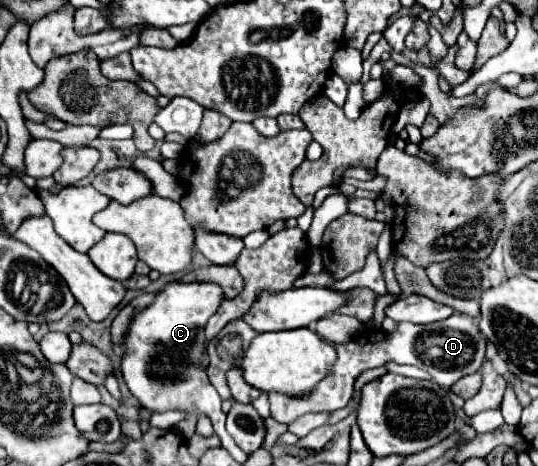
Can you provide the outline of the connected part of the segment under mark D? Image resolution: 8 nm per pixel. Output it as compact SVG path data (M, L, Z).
M454 312L450 318L434 322L434 324L410 324L402 322L398 324L398 330L394 334L386 334L382 330L364 330L356 336L356 340L350 340L346 344L334 344L338 352L338 360L334 368L328 372L326 380L318 384L316 392L310 396L302 398L290 398L282 396L278 392L270 392L270 412L272 418L278 422L290 424L298 416L308 414L308 412L322 412L322 410L338 410L348 404L352 398L354 382L356 378L374 366L384 366L386 362L396 362L396 364L412 364L422 370L426 370L432 380L440 386L450 388L454 382L458 382L466 374L474 374L480 370L484 362L484 350L486 350L486 338L482 332L474 326L472 318L468 314Z

